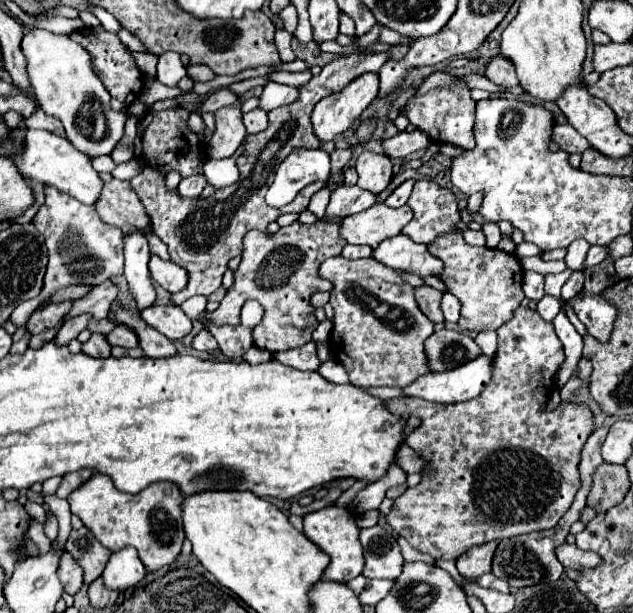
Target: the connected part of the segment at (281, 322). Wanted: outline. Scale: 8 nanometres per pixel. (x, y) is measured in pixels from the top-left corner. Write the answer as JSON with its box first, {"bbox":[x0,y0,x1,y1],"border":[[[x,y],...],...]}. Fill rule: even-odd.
{"bbox":[202,222,346,354],"border":[[[294,222],[286,228],[280,228],[276,234],[250,230],[244,236],[244,252],[242,262],[234,272],[234,286],[228,290],[218,310],[206,310],[202,318],[214,326],[236,326],[240,324],[242,304],[246,300],[258,300],[264,308],[264,318],[252,332],[256,346],[272,354],[304,346],[318,326],[318,320],[314,316],[316,308],[310,304],[310,296],[320,290],[332,290],[330,280],[320,278],[318,268],[326,258],[338,256],[344,244],[346,242],[338,236],[338,222]]]}

